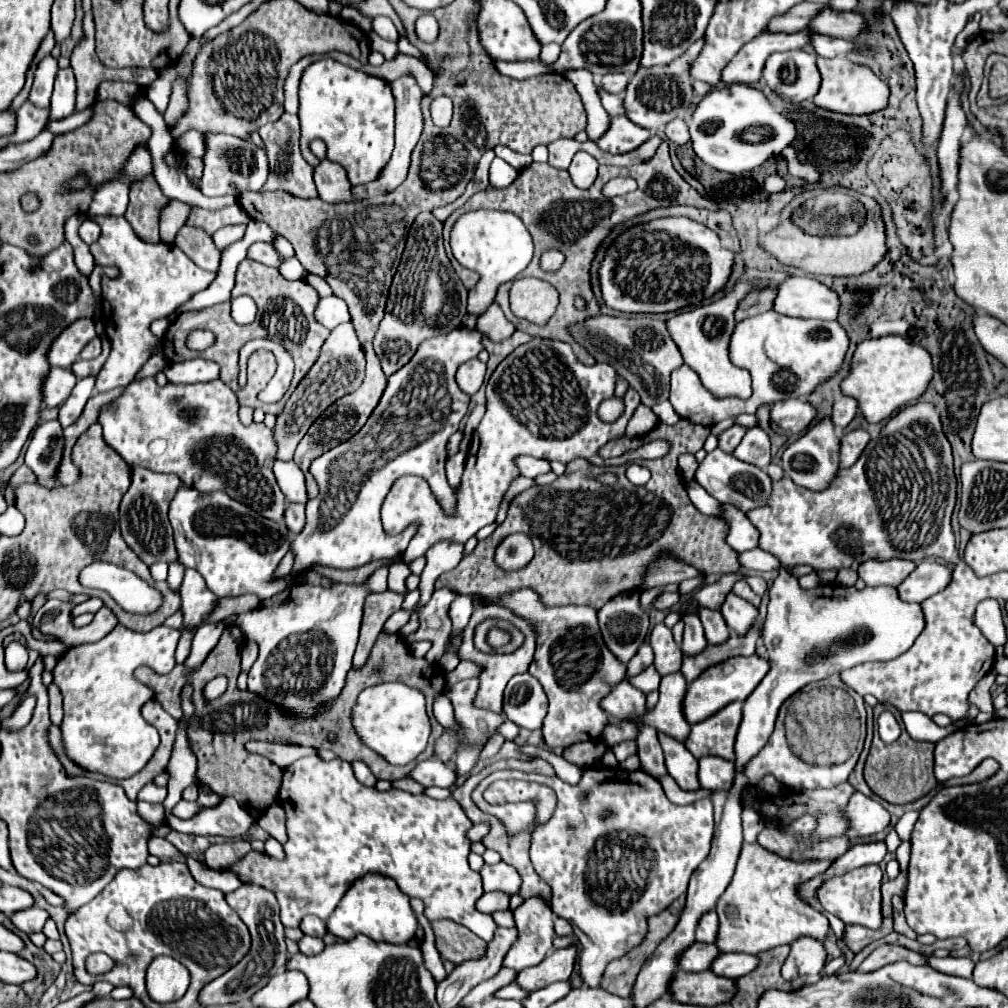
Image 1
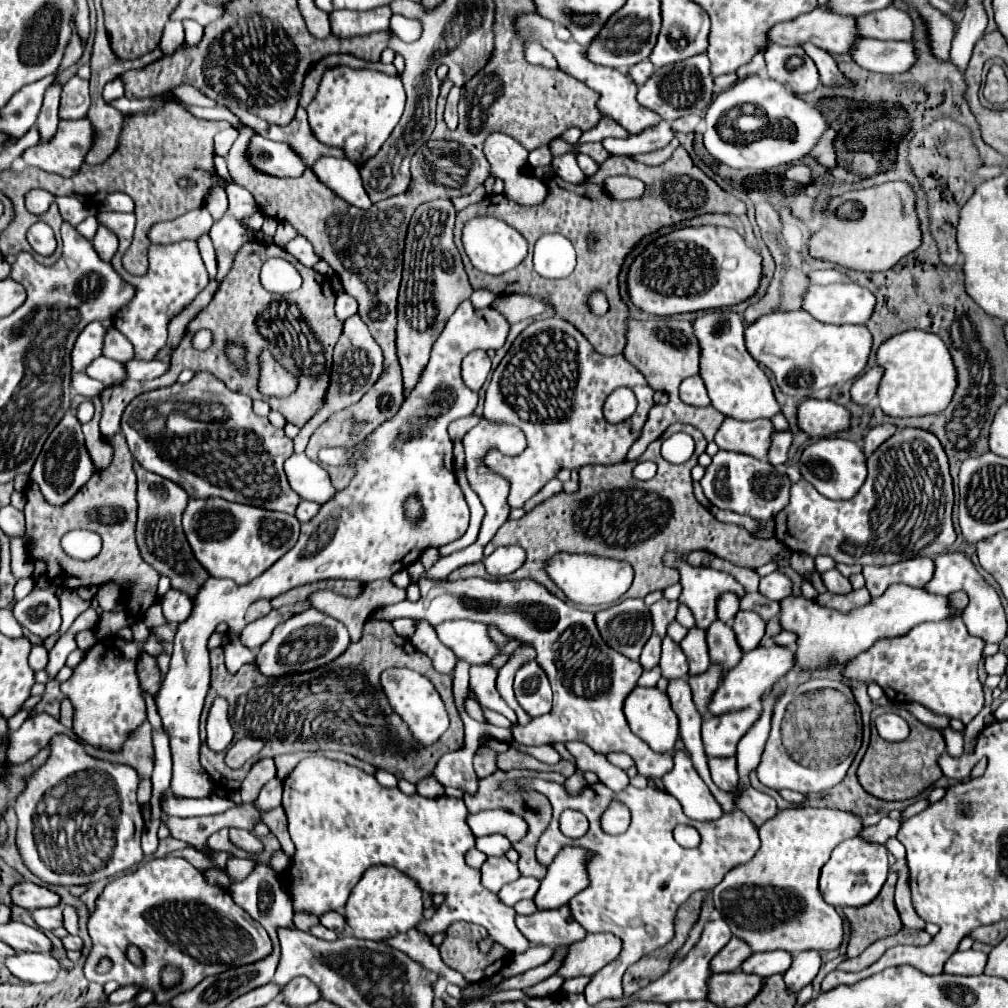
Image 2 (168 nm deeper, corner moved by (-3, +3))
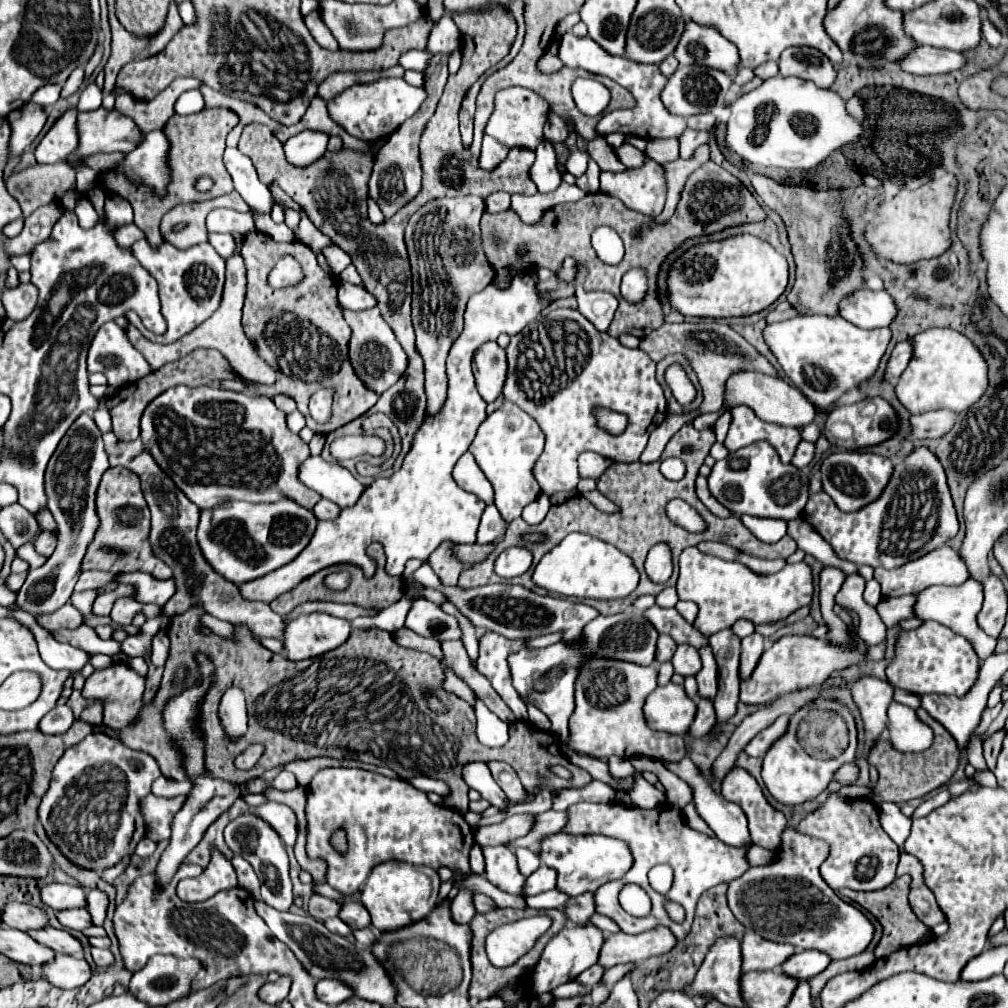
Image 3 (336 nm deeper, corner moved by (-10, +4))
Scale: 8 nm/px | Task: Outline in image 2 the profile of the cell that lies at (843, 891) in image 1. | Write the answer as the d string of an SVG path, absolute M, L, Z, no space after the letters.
M853 836L851 840L841 842L833 852L831 860L821 868L819 890L823 898L833 906L863 906L869 904L881 890L887 880L889 862L887 848L883 844L871 844L861 836Z

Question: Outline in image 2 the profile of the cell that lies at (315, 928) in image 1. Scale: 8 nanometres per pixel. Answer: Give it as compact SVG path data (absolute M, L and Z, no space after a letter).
M327 912L327 914L323 914L321 916L321 924L327 926L327 928L331 928L331 930L335 930L337 934L345 932L345 926L347 926L345 916L339 914L339 912Z

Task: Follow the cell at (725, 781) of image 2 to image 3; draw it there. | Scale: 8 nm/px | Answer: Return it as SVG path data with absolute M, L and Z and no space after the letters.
M732 767L726 777L722 779L722 797L726 801L732 801L736 805L742 807L742 811L746 813L748 817L748 829L750 829L750 835L752 835L752 841L754 845L760 845L764 849L778 849L778 843L780 843L780 833L782 833L782 827L786 827L786 817L782 811L778 811L776 807L772 807L760 785L756 783L756 779L742 767Z

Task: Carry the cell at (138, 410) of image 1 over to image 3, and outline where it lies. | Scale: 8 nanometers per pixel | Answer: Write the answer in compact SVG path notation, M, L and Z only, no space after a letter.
M176 385L158 395L144 409L140 439L162 471L166 471L200 509L210 509L234 499L276 503L286 497L312 509L322 497L304 487L296 477L298 465L310 451L308 445L286 427L284 417L272 399L262 395L246 395L208 385Z

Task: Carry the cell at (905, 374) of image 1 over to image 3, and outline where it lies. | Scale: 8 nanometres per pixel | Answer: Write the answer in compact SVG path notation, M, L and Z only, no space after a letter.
M928 329L912 337L912 359L896 383L898 401L912 413L950 409L954 413L974 405L986 389L986 361L974 343L954 329Z

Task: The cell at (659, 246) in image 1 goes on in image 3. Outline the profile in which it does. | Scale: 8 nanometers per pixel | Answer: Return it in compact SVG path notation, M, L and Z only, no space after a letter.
M734 235L722 241L706 241L686 249L668 271L668 301L682 315L692 317L740 317L772 305L788 285L784 255L754 235Z

